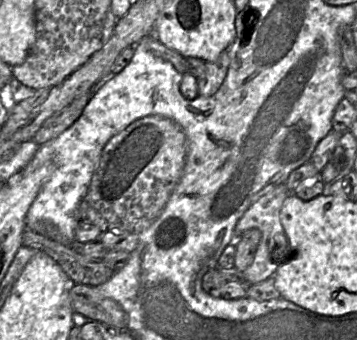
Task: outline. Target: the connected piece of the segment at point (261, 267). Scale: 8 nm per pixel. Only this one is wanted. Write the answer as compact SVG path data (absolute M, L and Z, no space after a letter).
M285 183L278 184L252 204L235 225L234 237L236 237L236 240L248 229L258 228L261 231L261 239L257 245L254 259L242 272L248 284L257 284L270 278L273 276L276 269L291 256L291 246L280 220L281 207L290 194L294 193L287 188Z

